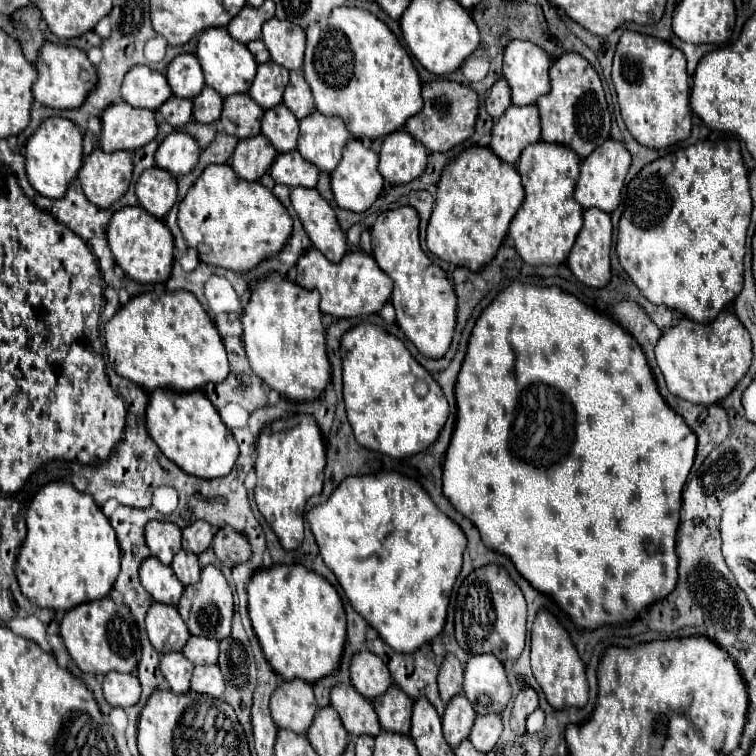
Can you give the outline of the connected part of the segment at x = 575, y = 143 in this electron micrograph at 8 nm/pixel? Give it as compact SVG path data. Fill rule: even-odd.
M565 53L553 61L551 71L551 91L539 97L537 107L541 113L543 141L559 143L573 149L581 159L589 157L605 139L609 139L611 115L605 101L605 91L601 87L595 69L577 53Z

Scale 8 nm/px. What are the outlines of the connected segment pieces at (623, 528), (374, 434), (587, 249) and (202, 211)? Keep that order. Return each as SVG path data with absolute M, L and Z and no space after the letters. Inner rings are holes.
M509 285L503 289L479 315L471 337L467 355L455 381L457 399L457 425L443 463L443 493L451 505L467 517L481 533L481 539L493 551L507 555L515 569L541 593L547 593L575 623L579 631L615 627L633 623L639 611L653 605L653 601L665 599L677 585L677 551L675 537L679 527L681 493L693 465L697 437L685 425L657 391L651 369L645 361L645 353L623 331L619 324L599 311L593 311L581 303L575 295L561 291L559 287L537 285Z
M361 323L343 335L341 357L347 419L361 447L405 459L425 451L439 437L449 417L447 399L431 373L411 357L397 337L377 325ZM417 379L427 383L425 395L415 393Z
M587 209L583 213L583 229L569 253L567 265L573 275L587 287L603 289L611 281L611 217L601 209Z
M209 165L201 177L191 185L179 205L179 229L191 249L197 251L203 263L231 269L235 273L253 271L263 259L277 255L291 237L293 221L283 203L259 181L245 181L233 173L229 165Z

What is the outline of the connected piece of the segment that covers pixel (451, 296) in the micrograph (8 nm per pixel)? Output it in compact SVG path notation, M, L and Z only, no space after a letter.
M405 205L393 211L385 211L371 227L373 257L381 271L393 279L395 317L401 331L417 347L417 351L431 359L441 359L453 341L457 323L457 299L455 289L447 281L447 275L435 265L419 245L419 215L413 207Z

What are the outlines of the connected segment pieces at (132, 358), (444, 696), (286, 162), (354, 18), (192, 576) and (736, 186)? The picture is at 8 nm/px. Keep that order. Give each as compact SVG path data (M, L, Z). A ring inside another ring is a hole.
M155 291L131 297L105 325L105 345L115 371L145 391L201 391L207 383L223 381L229 373L221 335L197 297L189 291L157 295Z
M445 655L441 673L437 677L441 701L447 705L455 695L463 693L463 665L455 655Z
M299 151L281 153L271 165L271 177L287 187L315 187L319 169L305 161Z
M343 5L333 9L327 19L309 25L303 75L305 65L317 111L341 117L357 139L387 137L421 111L421 81L409 53L391 29L367 9Z
M179 551L171 563L175 575L179 577L181 583L185 585L193 585L199 581L199 573L201 573L201 567L197 563L197 555L195 553L189 553L189 551Z
M733 137L719 141L707 139L653 161L629 183L625 211L619 221L619 263L649 301L677 309L693 321L709 323L743 289L743 257L749 223L751 195L739 143Z

